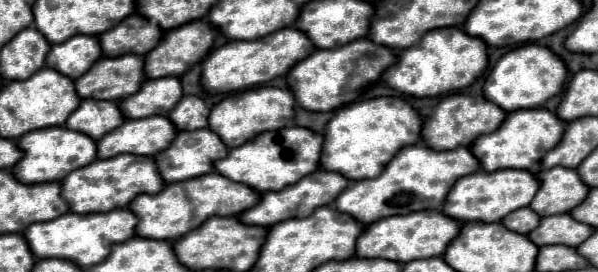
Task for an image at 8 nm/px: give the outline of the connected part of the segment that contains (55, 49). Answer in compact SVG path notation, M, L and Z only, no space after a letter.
M77 34L77 36L69 38L57 46L51 46L51 52L47 54L45 66L77 80L101 56L103 56L103 50L101 50L97 36Z

